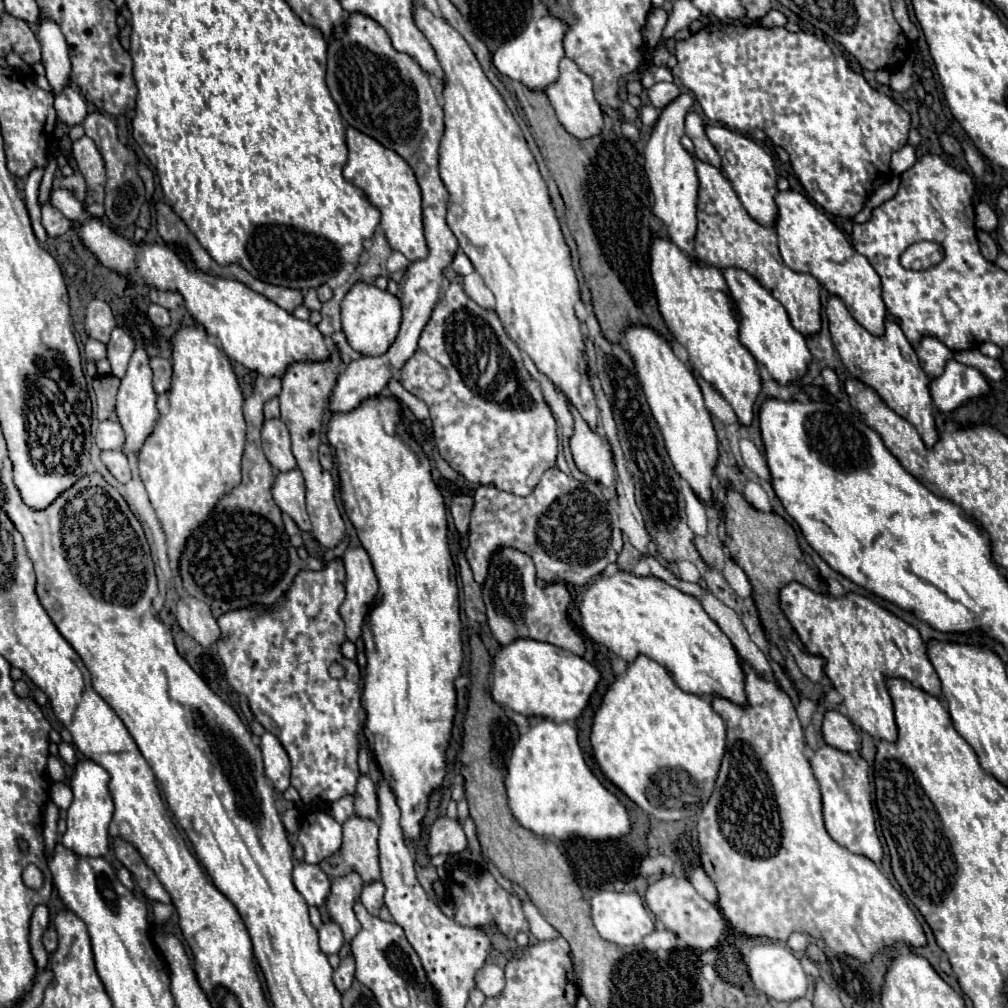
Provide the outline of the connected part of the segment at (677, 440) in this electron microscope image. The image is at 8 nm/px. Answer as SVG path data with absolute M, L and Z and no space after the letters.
M646 326L628 328L624 334L624 344L636 362L636 370L638 370L646 400L650 404L652 416L656 418L662 430L664 444L674 464L674 470L680 474L680 478L684 478L690 484L690 488L702 502L714 506L712 478L718 462L718 438L712 426L710 412L704 406L702 392L700 392L700 386L696 384L696 378L678 360L670 344L662 336L658 336L652 328L646 328Z

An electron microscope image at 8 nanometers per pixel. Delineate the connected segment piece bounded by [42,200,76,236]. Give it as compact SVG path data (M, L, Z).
M44 202L42 204L42 226L46 228L48 236L60 236L60 234L66 234L76 222L74 220L68 220L58 208L52 206L52 202Z

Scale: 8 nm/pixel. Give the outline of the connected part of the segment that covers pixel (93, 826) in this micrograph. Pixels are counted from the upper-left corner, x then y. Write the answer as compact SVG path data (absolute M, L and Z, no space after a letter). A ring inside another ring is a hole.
M78 760L76 768L74 768L74 776L72 776L72 792L74 792L74 800L68 808L68 830L66 834L60 838L60 844L72 852L76 852L78 856L104 856L108 852L110 840L108 840L108 826L112 820L112 798L108 792L108 772L90 762L90 760Z

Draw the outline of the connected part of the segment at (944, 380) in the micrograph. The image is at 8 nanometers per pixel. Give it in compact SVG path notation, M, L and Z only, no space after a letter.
M950 360L944 374L930 382L932 400L940 412L954 412L966 402L989 392L989 381L980 370L956 360Z

